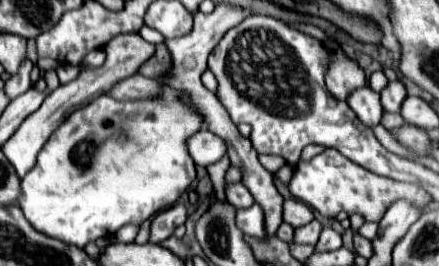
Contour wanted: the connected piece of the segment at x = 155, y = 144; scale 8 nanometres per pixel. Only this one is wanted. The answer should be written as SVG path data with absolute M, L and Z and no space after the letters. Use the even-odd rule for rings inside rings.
M162 84L162 94L156 98L118 102L100 96L70 114L52 132L48 142L42 146L34 168L22 178L22 198L18 204L34 228L62 242L84 248L88 240L94 242L96 238L114 234L126 224L140 224L162 208L176 204L182 192L196 178L196 166L188 154L186 142L204 128L206 124L202 114L168 84Z

